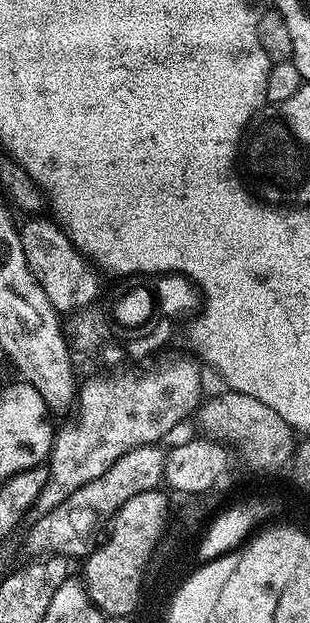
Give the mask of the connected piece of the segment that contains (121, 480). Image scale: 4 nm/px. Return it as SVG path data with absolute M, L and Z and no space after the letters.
M158 445L136 447L120 455L120 459L116 459L116 463L112 463L112 467L104 471L104 475L92 479L90 483L84 483L84 487L72 491L72 495L68 495L64 503L52 507L52 511L37 518L39 521L26 533L26 549L30 552L29 556L34 559L43 555L67 559L85 558L90 550L95 548L104 526L114 516L116 510L124 503L128 503L132 495L140 495L140 491L159 488L163 480L165 459L166 453Z

